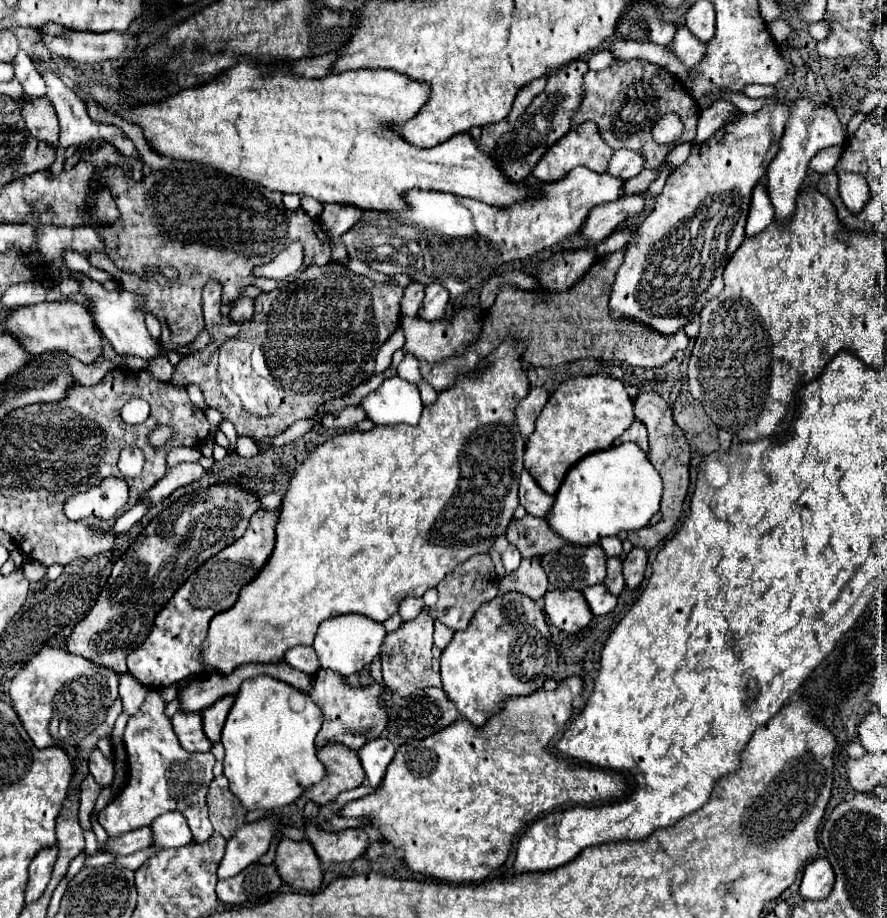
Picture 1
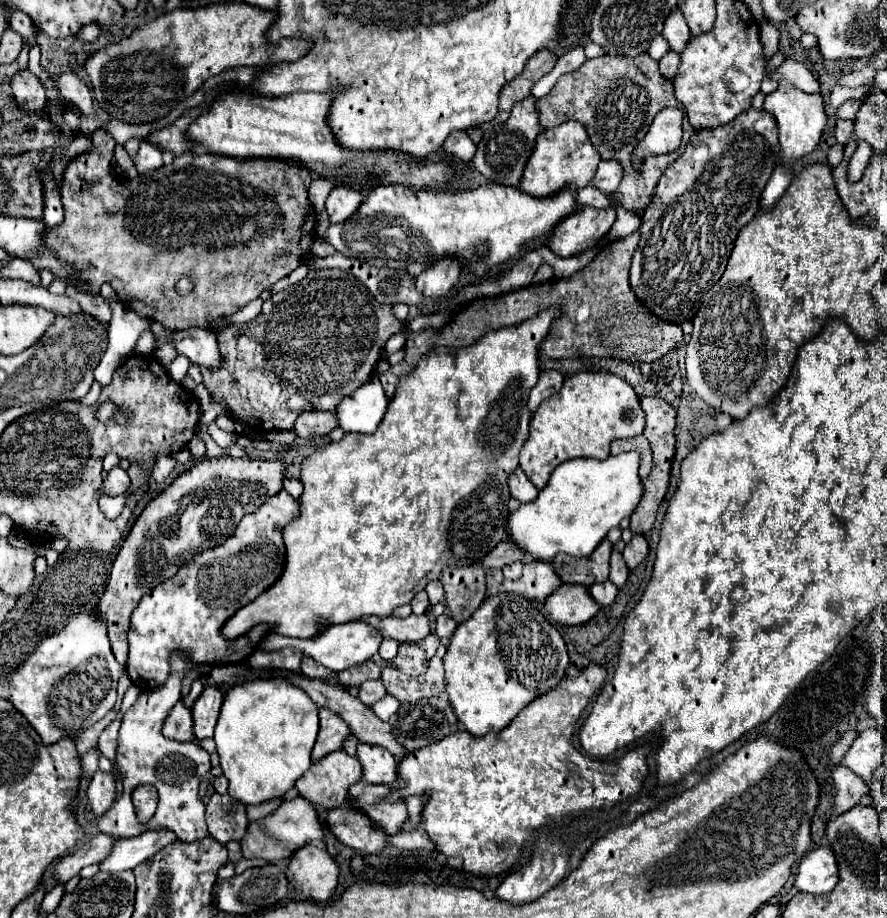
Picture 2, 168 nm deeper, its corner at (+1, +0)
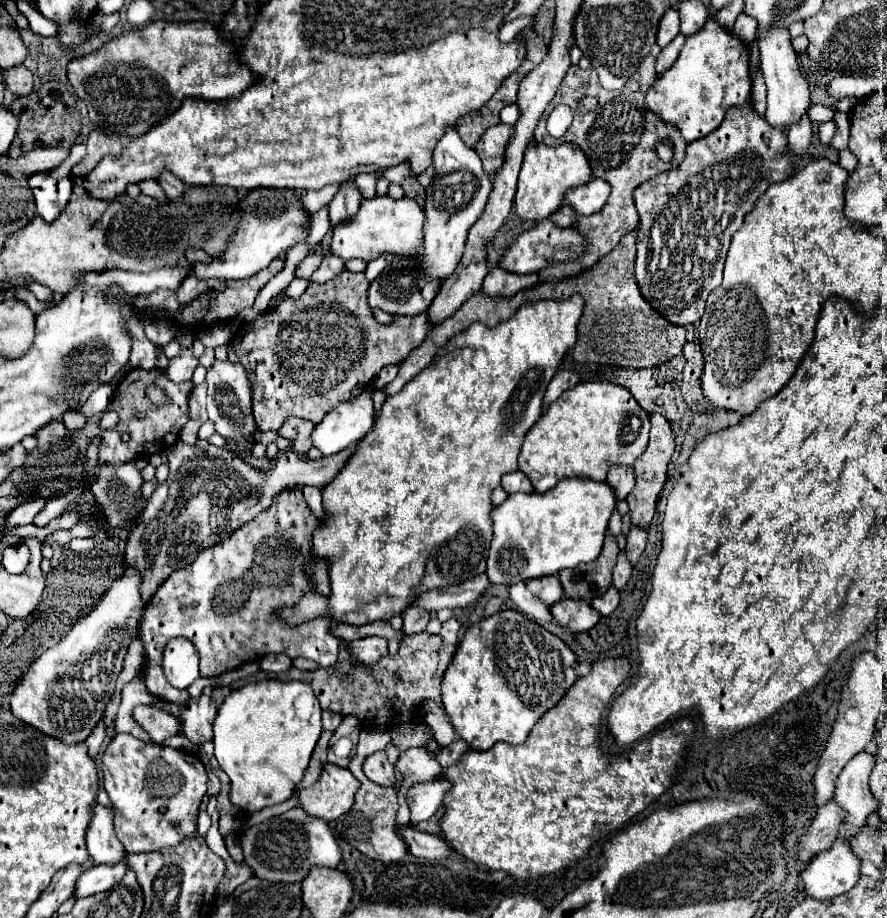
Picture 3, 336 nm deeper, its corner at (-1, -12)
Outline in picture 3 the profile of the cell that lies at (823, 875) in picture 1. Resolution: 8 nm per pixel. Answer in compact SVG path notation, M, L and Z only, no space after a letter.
M837 836L829 850L815 856L801 872L805 894L827 900L849 892L861 876L861 860L851 850L849 836Z

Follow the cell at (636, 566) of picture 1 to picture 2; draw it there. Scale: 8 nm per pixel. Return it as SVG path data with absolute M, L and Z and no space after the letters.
M633 536L633 540L625 546L625 562L627 562L627 568L629 570L635 570L649 554L649 546L647 546L647 540L643 536Z

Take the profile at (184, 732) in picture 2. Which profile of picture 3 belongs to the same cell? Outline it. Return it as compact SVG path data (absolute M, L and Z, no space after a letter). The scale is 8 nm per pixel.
M135 706L133 708L133 720L153 738L153 742L163 742L169 736L179 734L179 720L169 714L163 712L155 706Z

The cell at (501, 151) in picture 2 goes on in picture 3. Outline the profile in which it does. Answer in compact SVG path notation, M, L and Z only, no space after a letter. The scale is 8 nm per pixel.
M497 124L497 126L489 128L481 136L481 140L473 146L473 150L477 152L477 156L483 162L485 172L495 174L501 168L503 158L505 158L505 148L507 148L507 142L509 142L511 132L513 132L513 126Z

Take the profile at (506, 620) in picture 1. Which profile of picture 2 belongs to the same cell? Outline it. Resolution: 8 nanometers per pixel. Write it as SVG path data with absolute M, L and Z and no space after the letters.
M499 592L453 632L443 658L445 688L465 730L483 736L499 732L525 704L557 686L567 664L565 642L549 620L527 598Z

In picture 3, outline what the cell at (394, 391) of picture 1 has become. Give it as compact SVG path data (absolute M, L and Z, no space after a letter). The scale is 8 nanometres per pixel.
M363 392L357 398L351 398L349 402L343 402L335 406L311 432L311 442L313 448L317 448L323 456L331 456L347 448L349 444L357 444L363 440L363 436L373 428L375 424L375 412L373 412L373 402L371 402L371 392Z

